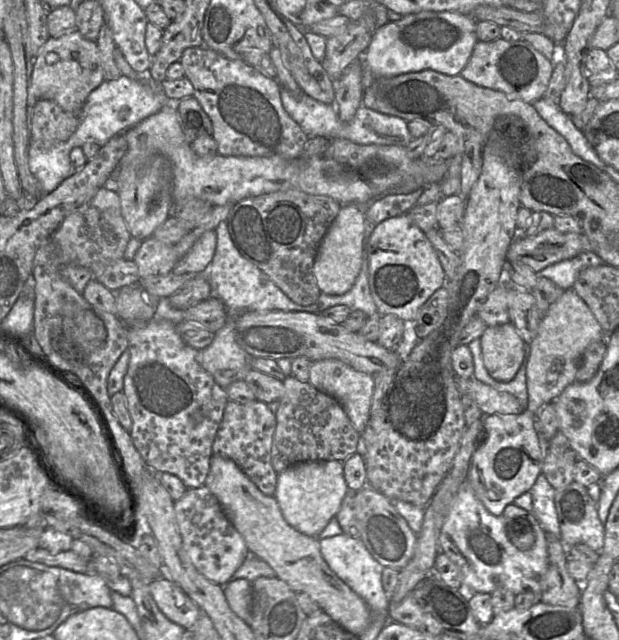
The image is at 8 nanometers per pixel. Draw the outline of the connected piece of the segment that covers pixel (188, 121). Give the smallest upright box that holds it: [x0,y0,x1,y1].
[177,95,212,143]

